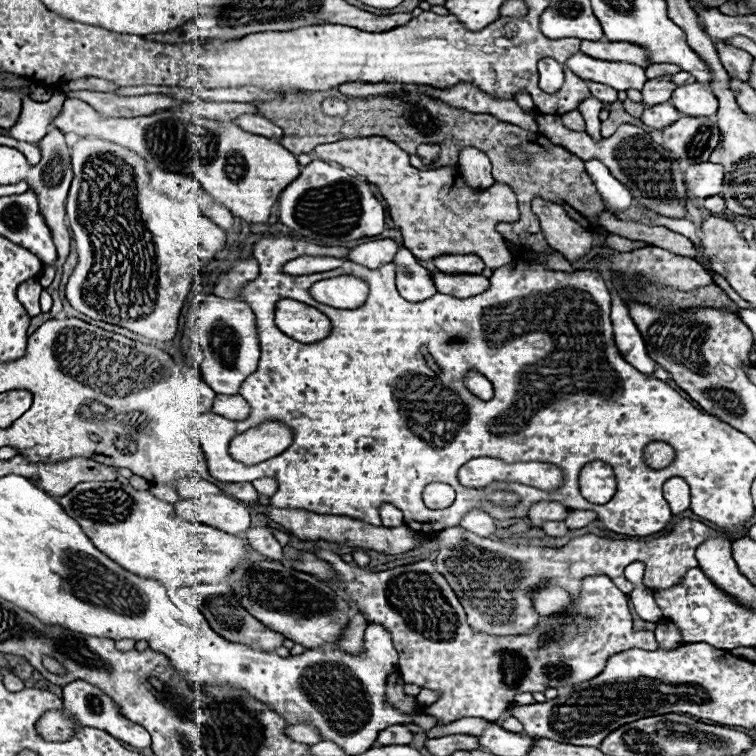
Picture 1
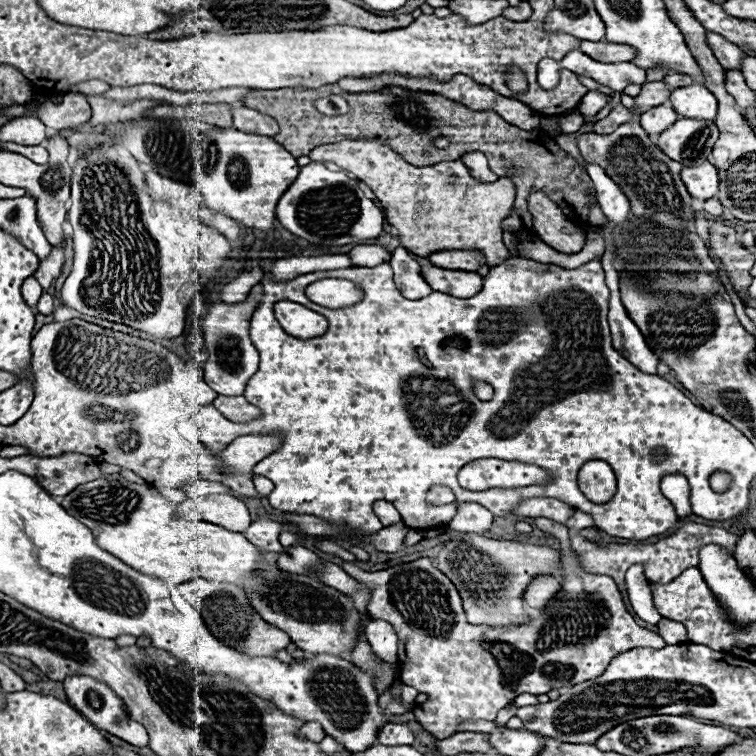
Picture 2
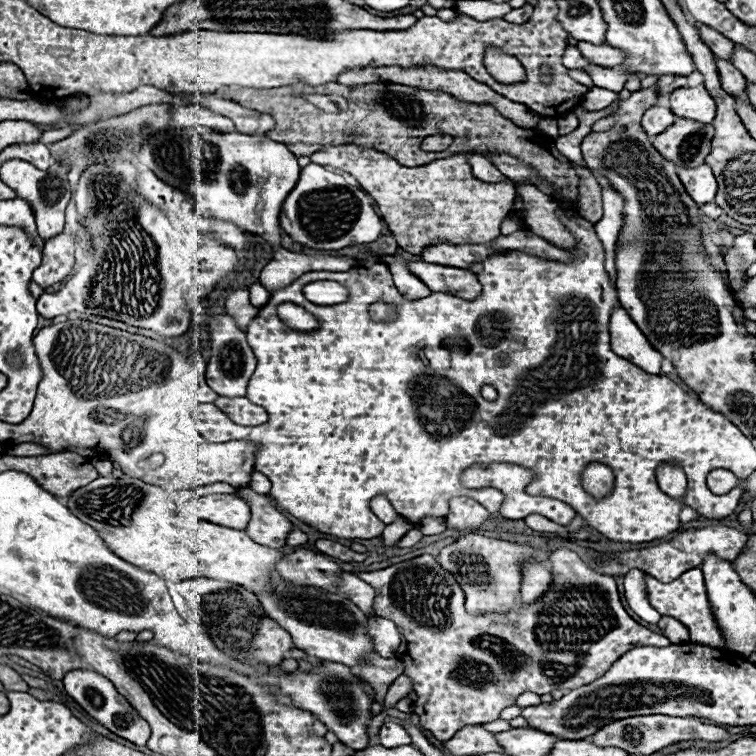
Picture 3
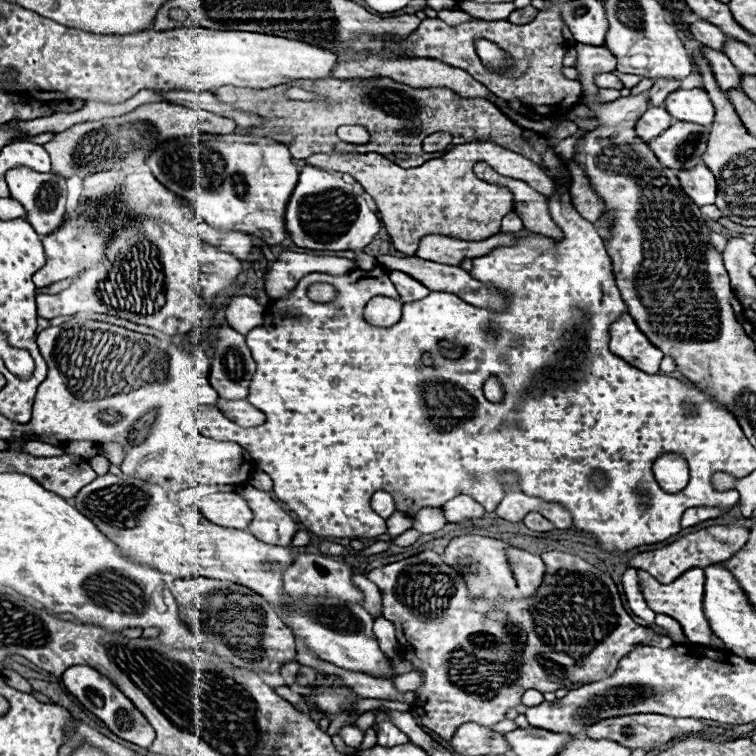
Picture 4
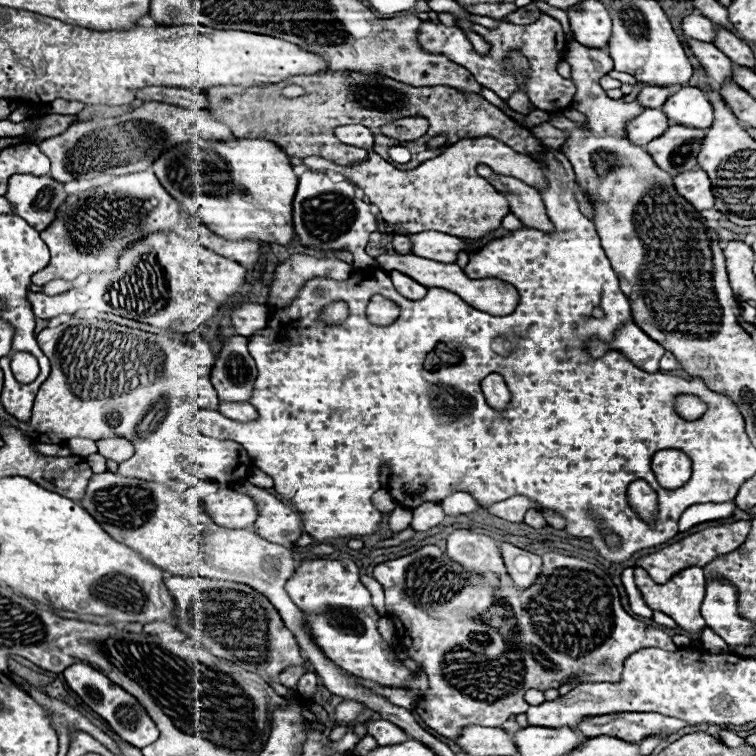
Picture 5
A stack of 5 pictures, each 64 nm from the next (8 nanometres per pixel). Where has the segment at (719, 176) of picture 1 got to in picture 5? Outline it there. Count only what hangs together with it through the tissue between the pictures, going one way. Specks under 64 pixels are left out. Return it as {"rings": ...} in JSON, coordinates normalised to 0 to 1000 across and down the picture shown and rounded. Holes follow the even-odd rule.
{"rings":[[[921,220],[913,228],[905,228],[899,233],[892,235],[894,251],[899,257],[907,259],[907,265],[921,275],[921,278],[931,278],[931,275],[942,275],[944,272],[944,257],[942,257],[942,241],[937,235],[937,230]]]}

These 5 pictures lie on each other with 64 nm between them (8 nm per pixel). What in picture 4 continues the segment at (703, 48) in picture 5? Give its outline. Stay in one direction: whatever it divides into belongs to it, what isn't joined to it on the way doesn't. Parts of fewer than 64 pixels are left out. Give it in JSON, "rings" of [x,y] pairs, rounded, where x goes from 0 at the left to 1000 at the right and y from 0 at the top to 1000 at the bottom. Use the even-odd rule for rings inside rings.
{"rings":[[[929,61],[929,63],[931,63],[931,74],[937,77],[937,82],[942,87],[942,95],[944,95],[952,116],[955,119],[968,119],[968,116],[976,119],[981,98],[971,90],[971,85],[963,79],[963,74],[955,71],[955,69],[947,69],[942,63],[934,63],[934,61]]]}

